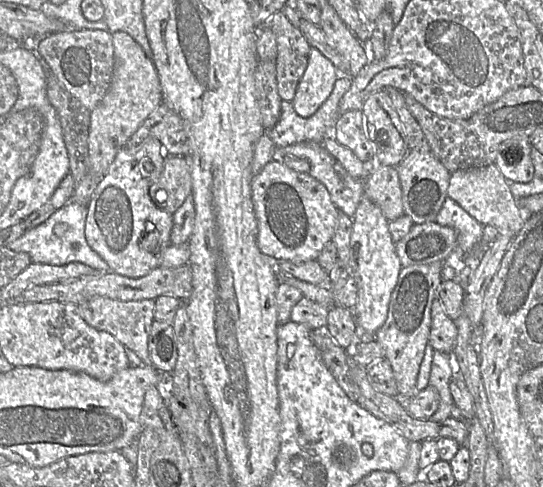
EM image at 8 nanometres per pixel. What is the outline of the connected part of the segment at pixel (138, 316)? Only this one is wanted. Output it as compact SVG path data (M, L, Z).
M93 296L78 306L80 315L87 324L110 333L125 347L136 353L143 364L153 366L148 349L148 339L151 325L154 322L155 300L120 301L103 296Z

